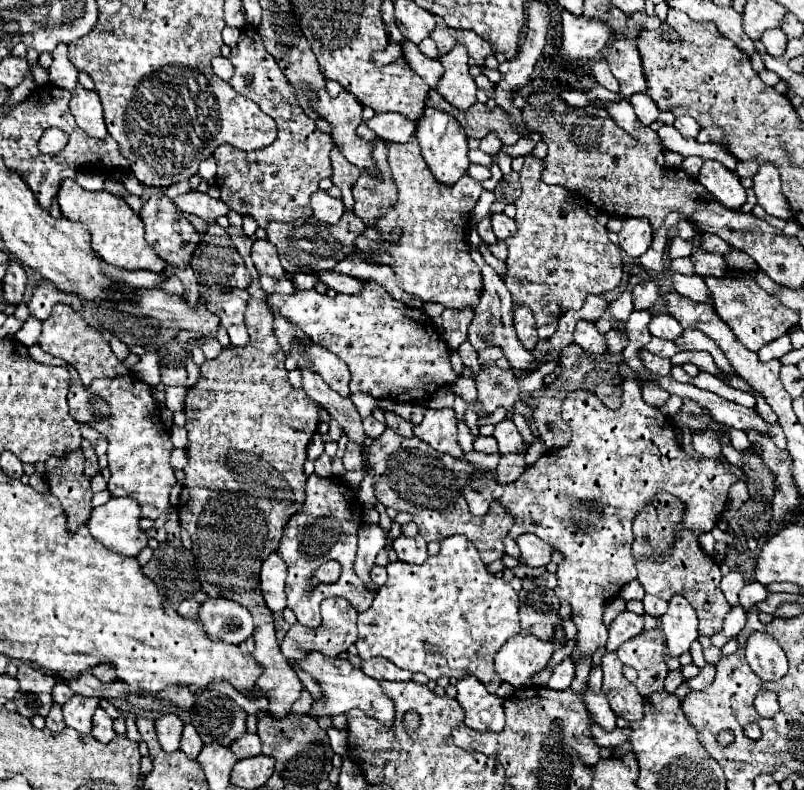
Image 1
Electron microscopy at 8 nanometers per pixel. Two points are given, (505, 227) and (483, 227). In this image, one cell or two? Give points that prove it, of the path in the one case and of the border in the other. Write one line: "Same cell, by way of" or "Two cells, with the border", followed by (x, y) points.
Two cells, with the border (490, 217), (493, 233), (497, 236), (498, 240)

